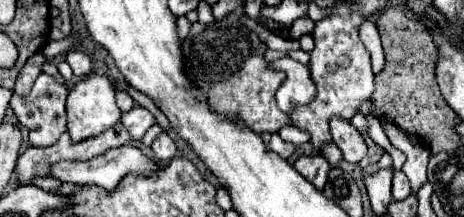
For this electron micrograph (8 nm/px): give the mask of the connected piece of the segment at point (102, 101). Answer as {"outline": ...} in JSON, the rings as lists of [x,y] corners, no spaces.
{"outline":[[[96,73],[86,75],[68,93],[66,117],[68,117],[68,133],[72,135],[72,141],[84,141],[88,137],[100,135],[106,129],[110,129],[122,117],[122,113],[116,105],[116,87],[114,87],[114,83],[104,75],[96,75]]]}

